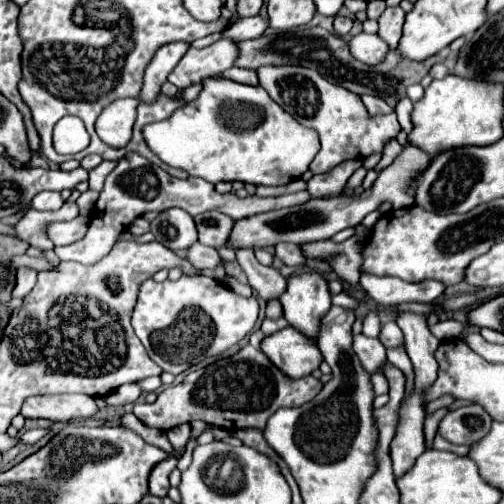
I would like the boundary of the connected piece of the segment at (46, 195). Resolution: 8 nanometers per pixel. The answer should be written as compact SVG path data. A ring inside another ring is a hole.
M42 191L42 193L38 193L38 195L32 199L32 207L34 207L34 209L40 209L40 211L60 209L62 203L64 203L64 201L62 201L60 193L56 191Z

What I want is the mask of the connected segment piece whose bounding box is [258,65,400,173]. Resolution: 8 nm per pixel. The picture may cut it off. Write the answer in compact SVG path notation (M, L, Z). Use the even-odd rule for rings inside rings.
M264 65L258 69L260 85L268 91L268 95L280 103L288 113L292 113L302 125L312 127L320 135L322 149L312 161L312 173L326 173L342 161L368 157L382 147L396 139L400 133L400 125L396 113L388 115L370 115L360 99L360 95L326 81L316 69L312 67L298 67L298 65Z

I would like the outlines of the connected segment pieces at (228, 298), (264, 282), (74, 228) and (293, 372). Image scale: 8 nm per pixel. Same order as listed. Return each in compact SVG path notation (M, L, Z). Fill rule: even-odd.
M200 275L200 277L180 277L178 281L166 279L164 283L156 283L148 279L140 287L138 303L132 313L132 327L146 347L150 359L162 367L162 371L168 371L172 375L180 375L182 371L190 369L192 365L200 363L204 357L214 357L224 351L228 351L232 345L236 345L242 337L246 337L258 319L258 301L254 297L246 299L232 289L224 287L222 283L214 281L212 277Z
M240 247L236 249L236 259L240 263L240 267L246 271L248 275L248 283L252 285L254 291L258 291L258 295L268 301L268 299L278 299L278 295L284 293L284 285L286 279L272 267L264 267L256 261L254 257L254 249L252 247Z
M78 215L72 221L62 221L62 223L52 223L48 227L48 235L54 241L54 245L70 245L80 241L88 231L88 217Z
M286 327L274 335L264 337L262 351L272 357L272 363L292 379L310 375L322 363L318 345L294 327Z

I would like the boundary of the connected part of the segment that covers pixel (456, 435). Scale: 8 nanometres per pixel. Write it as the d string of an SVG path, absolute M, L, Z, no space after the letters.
M466 405L456 411L446 413L440 421L440 435L454 445L472 445L492 427L492 417L480 405Z

